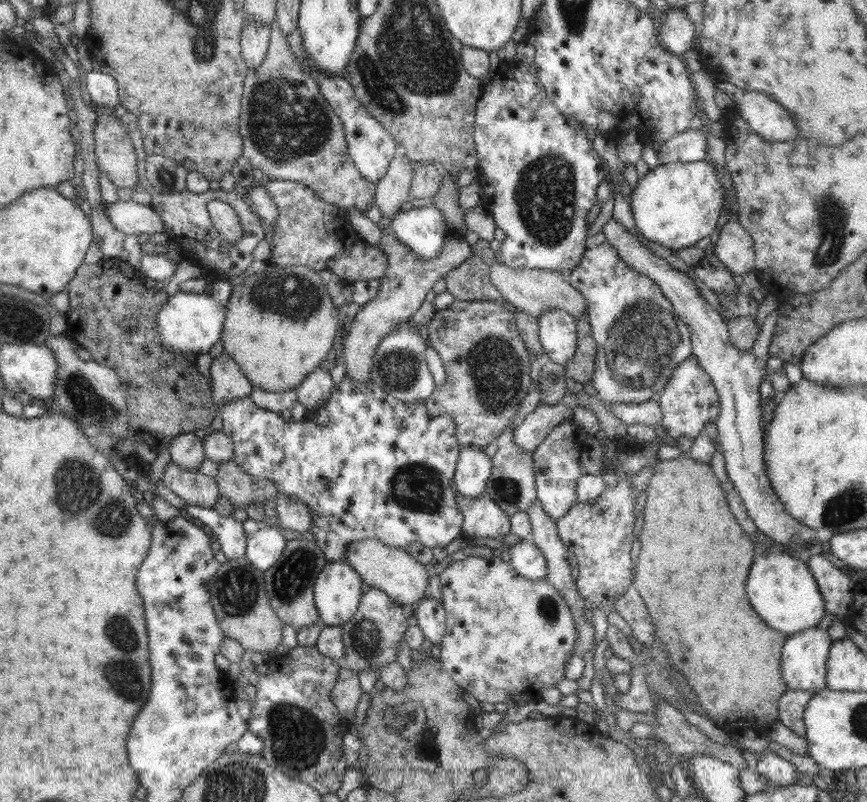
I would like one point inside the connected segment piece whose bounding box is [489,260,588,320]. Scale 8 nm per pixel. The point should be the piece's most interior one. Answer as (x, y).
(535, 291)

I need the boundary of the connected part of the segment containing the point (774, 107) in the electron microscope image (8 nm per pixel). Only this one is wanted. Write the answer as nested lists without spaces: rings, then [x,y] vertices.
[[[743,90],[736,103],[738,114],[760,138],[782,144],[799,136],[792,114],[768,94]]]

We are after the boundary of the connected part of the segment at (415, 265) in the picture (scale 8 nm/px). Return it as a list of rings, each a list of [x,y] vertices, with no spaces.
[[[387,227],[378,248],[388,257],[386,270],[379,278],[378,294],[361,307],[350,327],[346,328],[347,333],[344,337],[344,350],[341,357],[345,366],[345,376],[361,383],[371,381],[371,362],[382,337],[388,335],[394,328],[398,328],[400,324],[410,321],[434,283],[444,278],[447,272],[459,267],[470,256],[474,256],[470,244],[456,236],[444,242],[440,254],[434,260],[418,260],[418,256],[410,252],[410,248],[404,246]]]

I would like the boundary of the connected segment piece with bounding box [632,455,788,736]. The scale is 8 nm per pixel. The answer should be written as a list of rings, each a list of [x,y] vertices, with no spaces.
[[[685,455],[670,460],[658,460],[652,465],[653,474],[645,490],[644,526],[642,526],[639,535],[642,546],[640,546],[638,564],[635,566],[636,576],[632,585],[645,602],[646,608],[655,624],[655,639],[658,642],[658,648],[663,648],[662,652],[670,657],[670,662],[672,662],[675,670],[686,678],[688,686],[697,694],[699,704],[706,710],[706,716],[728,734],[744,733],[746,730],[753,730],[763,736],[772,725],[779,722],[778,700],[788,690],[784,679],[782,679],[781,670],[781,652],[787,636],[762,622],[762,618],[752,610],[752,606],[748,604],[748,598],[744,594],[744,584],[746,584],[746,576],[748,576],[750,564],[752,564],[754,544],[748,534],[736,524],[736,520],[734,520],[729,507],[729,502],[727,501],[727,496],[722,490],[721,482],[714,476],[711,465],[696,462]]]

